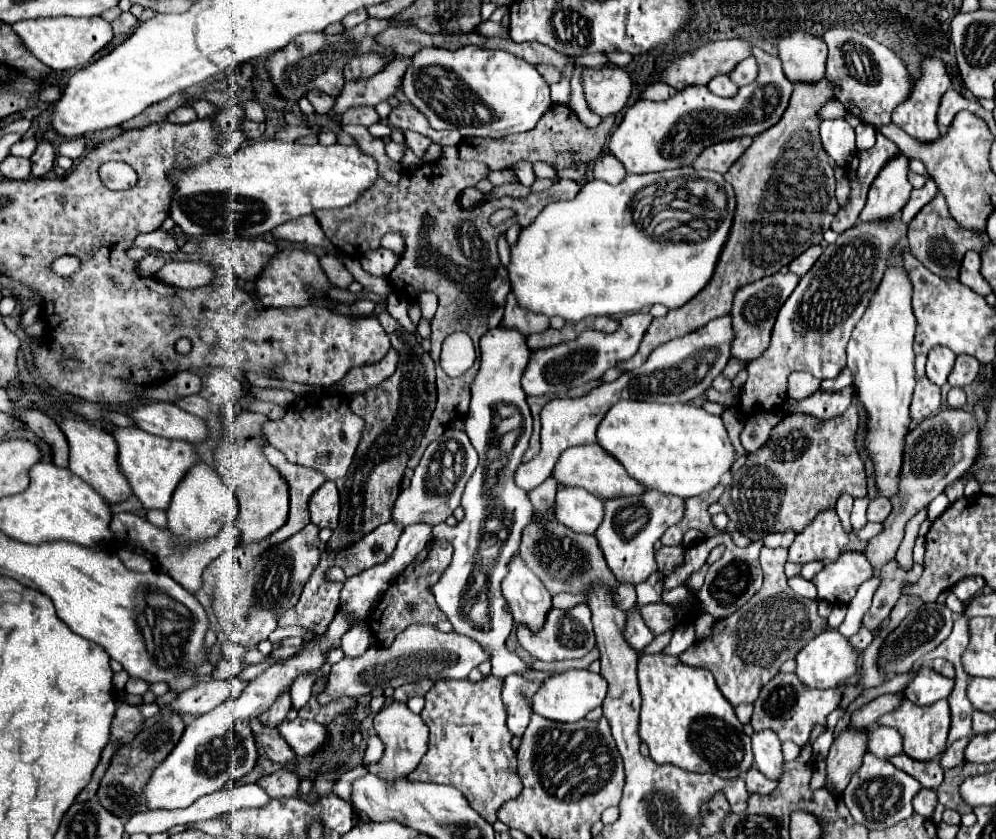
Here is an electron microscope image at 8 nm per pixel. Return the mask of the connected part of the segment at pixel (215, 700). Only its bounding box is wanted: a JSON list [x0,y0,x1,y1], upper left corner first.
[168,677,248,717]

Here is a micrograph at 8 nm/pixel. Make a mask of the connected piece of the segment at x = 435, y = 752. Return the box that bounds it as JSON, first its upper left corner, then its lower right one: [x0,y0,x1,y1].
[408,677,522,823]

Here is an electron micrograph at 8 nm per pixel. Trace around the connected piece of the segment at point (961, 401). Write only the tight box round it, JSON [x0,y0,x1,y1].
[948,389,966,409]

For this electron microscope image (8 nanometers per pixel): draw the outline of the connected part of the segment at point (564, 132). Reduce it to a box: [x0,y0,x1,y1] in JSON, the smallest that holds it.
[458,105,614,171]

